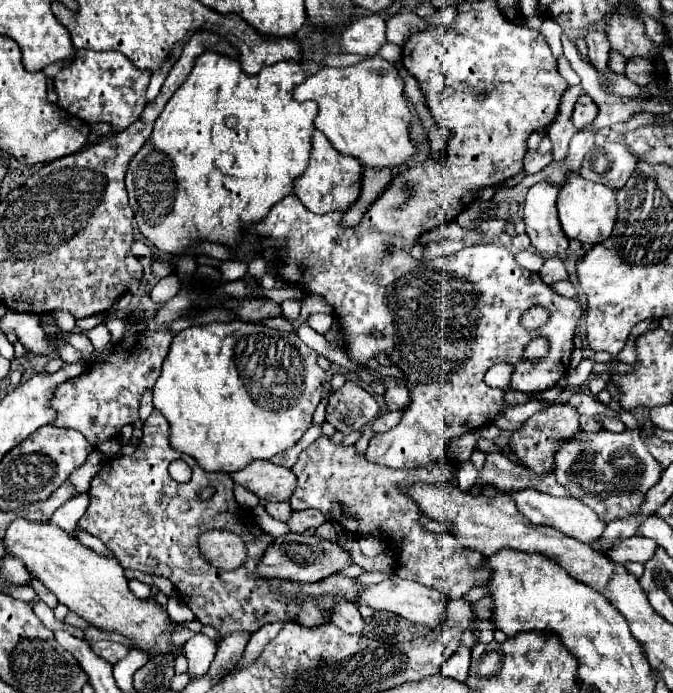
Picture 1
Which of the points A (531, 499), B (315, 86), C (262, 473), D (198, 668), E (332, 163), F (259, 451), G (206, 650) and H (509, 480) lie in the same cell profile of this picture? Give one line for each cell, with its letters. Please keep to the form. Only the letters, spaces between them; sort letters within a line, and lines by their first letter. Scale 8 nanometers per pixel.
A
B
C
D G
E
F
H

